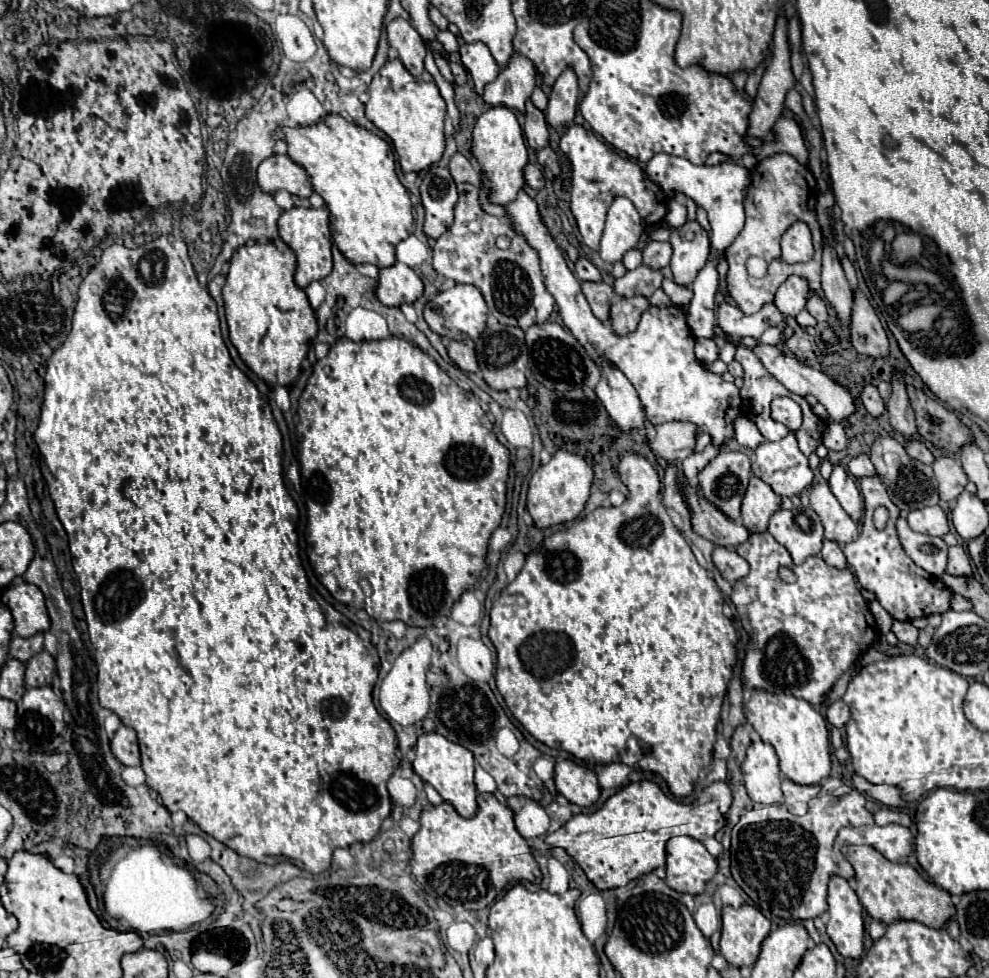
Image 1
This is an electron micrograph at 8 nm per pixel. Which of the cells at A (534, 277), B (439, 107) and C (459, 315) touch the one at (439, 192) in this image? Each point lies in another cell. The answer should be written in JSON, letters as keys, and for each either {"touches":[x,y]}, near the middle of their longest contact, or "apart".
{"A":{"touches":[453,213]},"B":{"touches":[428,168]},"C":"apart"}

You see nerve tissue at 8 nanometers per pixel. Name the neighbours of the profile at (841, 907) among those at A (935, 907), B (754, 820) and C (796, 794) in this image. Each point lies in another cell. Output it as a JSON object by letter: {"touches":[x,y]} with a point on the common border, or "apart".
{"A":{"touches":[858,896]},"B":{"touches":[827,888]},"C":"apart"}

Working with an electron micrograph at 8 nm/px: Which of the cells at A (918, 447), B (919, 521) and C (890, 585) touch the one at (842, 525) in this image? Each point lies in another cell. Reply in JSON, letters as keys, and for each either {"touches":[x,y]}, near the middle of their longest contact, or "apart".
{"A":"apart","B":"apart","C":{"touches":[856,538]}}

